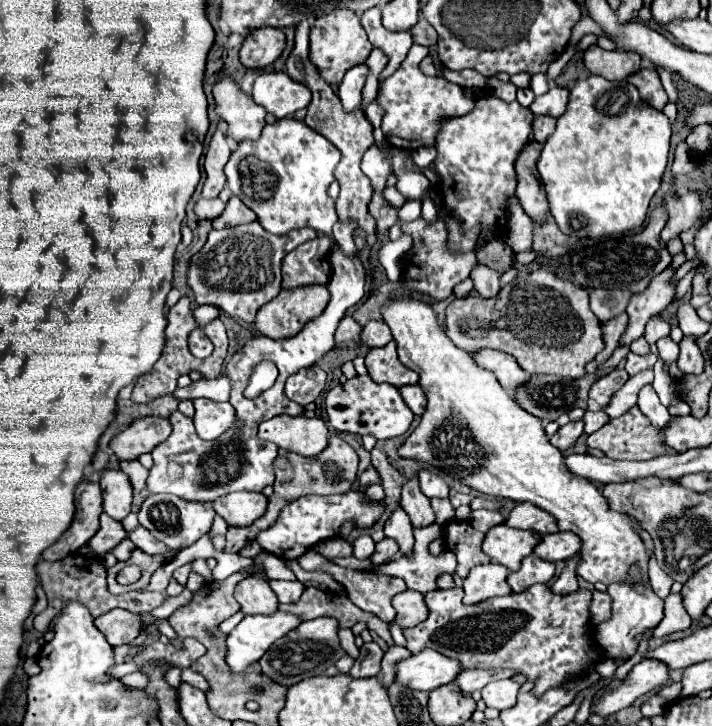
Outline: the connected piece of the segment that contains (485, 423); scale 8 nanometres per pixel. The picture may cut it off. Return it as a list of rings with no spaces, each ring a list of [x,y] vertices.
[[[404,296],[404,298],[390,298],[388,302],[382,304],[380,312],[382,312],[384,322],[392,330],[392,338],[398,344],[400,362],[406,364],[410,370],[418,372],[420,376],[418,386],[424,390],[428,398],[426,412],[422,414],[422,422],[408,436],[406,444],[400,448],[400,456],[438,466],[448,476],[460,480],[462,484],[482,494],[500,496],[500,498],[508,498],[514,502],[530,502],[550,512],[558,520],[560,530],[570,530],[582,538],[582,550],[580,550],[576,574],[584,578],[586,582],[590,584],[602,582],[606,586],[614,582],[630,582],[628,570],[632,566],[638,566],[642,580],[648,580],[650,554],[640,534],[632,528],[630,516],[612,510],[606,498],[602,496],[602,492],[590,480],[568,472],[564,464],[564,454],[556,446],[550,444],[542,422],[536,416],[524,412],[512,400],[512,396],[506,394],[506,390],[500,386],[500,382],[490,370],[478,366],[472,354],[460,350],[446,336],[444,328],[436,320],[432,306],[428,302]]]

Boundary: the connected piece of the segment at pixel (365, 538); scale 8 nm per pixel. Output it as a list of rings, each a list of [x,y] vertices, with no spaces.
[[[362,534],[352,542],[352,548],[354,548],[354,556],[364,560],[374,552],[374,540],[368,534]]]

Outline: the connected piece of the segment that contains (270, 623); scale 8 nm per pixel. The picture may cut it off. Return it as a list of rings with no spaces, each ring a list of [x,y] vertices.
[[[280,610],[268,616],[246,616],[228,636],[226,662],[232,672],[242,672],[248,664],[260,660],[278,638],[286,636],[292,628],[298,628],[300,622],[302,620],[292,612]]]

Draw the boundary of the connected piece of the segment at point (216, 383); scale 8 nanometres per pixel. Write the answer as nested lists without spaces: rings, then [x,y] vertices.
[[[222,374],[222,376],[214,378],[214,380],[192,382],[188,388],[176,388],[176,392],[172,396],[176,400],[208,398],[208,400],[216,400],[216,402],[226,402],[228,392],[230,392],[230,384],[228,384],[228,378]]]

